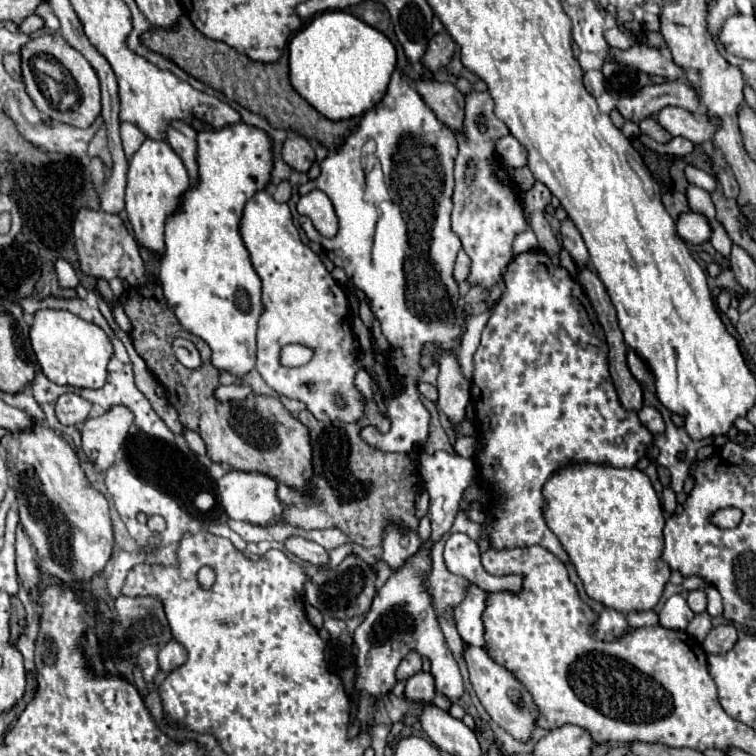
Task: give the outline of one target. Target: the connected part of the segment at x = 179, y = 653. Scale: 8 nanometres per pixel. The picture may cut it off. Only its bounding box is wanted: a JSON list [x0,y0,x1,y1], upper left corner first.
[158,642,188,674]

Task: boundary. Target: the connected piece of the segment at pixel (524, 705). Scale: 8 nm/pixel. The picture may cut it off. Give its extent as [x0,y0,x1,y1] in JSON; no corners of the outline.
[464,646,538,740]

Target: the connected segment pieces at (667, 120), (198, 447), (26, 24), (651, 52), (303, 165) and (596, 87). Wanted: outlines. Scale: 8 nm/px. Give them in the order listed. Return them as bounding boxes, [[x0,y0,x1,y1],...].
[[656,106,718,142],[184,430,206,454],[18,16,44,34],[610,44,684,80],[282,136,316,172],[584,70,604,98]]

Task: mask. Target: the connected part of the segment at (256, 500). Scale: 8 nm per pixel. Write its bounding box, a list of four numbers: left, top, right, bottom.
[218,470,282,524]

